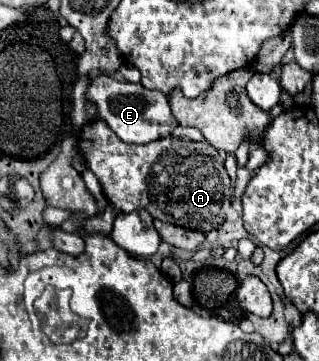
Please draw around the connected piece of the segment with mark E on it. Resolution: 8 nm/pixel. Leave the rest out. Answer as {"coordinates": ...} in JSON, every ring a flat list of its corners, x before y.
{"coordinates":[[99,74,89,82,85,102,93,102,97,106,95,120,107,122,109,128,127,144,147,144,159,140,161,136,171,134,177,126,177,120,171,116,169,100,161,92,147,90,141,84,121,82,109,74]]}

